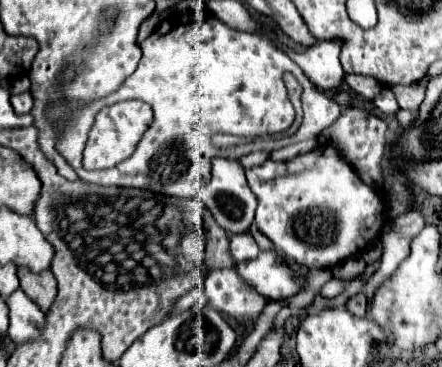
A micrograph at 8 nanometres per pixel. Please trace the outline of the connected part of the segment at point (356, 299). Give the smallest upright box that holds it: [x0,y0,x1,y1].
[346,292,366,316]

